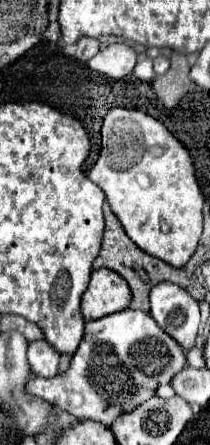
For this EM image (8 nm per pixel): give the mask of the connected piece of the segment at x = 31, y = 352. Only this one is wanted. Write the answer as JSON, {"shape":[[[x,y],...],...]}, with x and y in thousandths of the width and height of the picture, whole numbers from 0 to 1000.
{"shape":[[[190,762],[143,771],[133,780],[133,816],[162,843],[181,847],[257,847],[276,834],[276,816],[286,816],[286,798],[267,789],[248,789],[248,780]]]}

